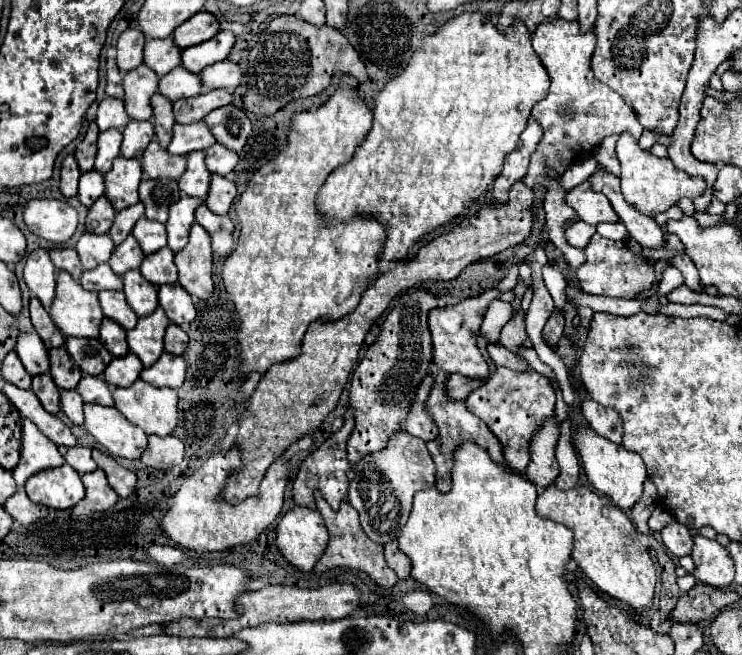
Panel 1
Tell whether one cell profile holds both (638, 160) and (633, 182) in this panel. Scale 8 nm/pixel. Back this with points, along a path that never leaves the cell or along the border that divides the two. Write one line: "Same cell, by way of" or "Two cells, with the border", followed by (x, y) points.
Same cell, by way of (637, 173)

